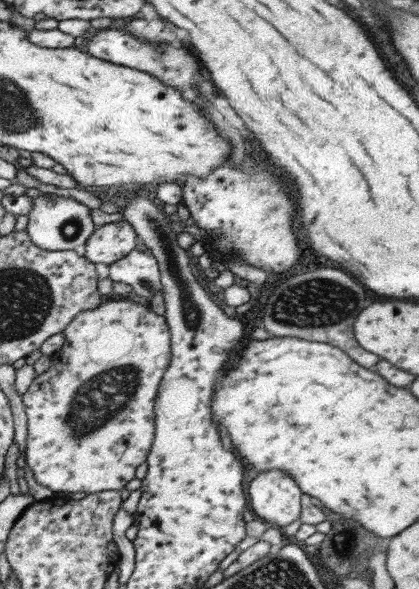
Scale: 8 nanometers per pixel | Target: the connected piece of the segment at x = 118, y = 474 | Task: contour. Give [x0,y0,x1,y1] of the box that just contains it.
[21,300,171,494]

